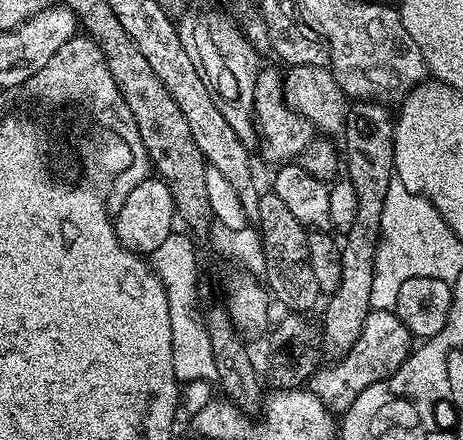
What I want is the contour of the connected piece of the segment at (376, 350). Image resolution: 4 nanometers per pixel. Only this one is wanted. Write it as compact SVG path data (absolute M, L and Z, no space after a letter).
M387 308L371 310L363 322L363 332L359 334L351 350L347 350L347 354L340 360L318 368L308 381L308 391L318 396L330 412L344 414L351 402L355 402L355 398L359 398L359 394L367 390L367 386L395 374L395 370L399 370L399 366L403 366L403 362L409 357L414 344L414 337L407 330L407 326L403 326L396 311Z

